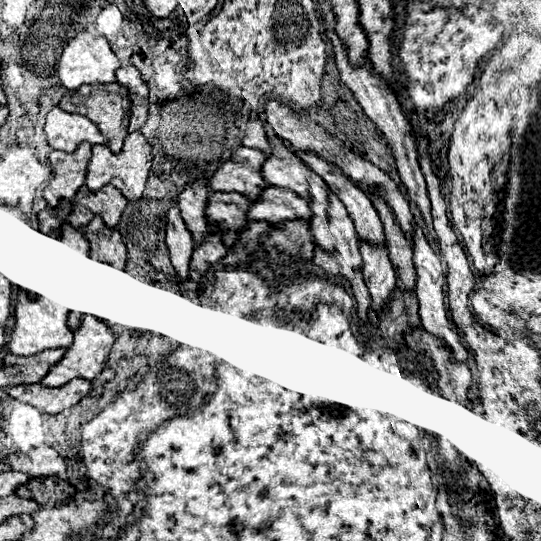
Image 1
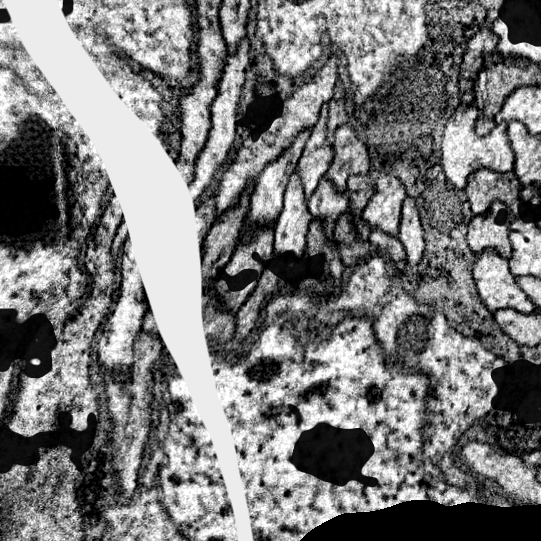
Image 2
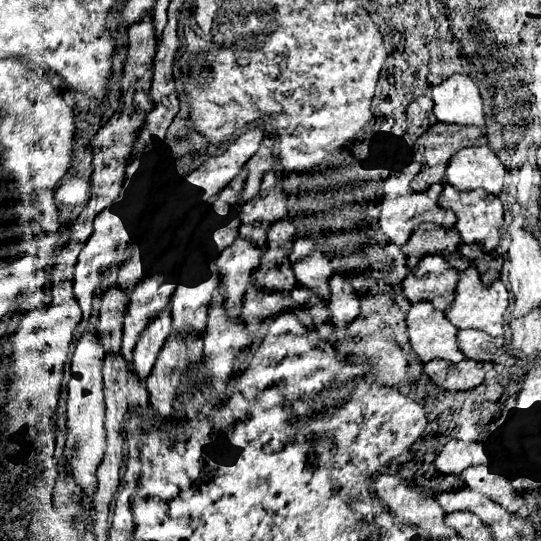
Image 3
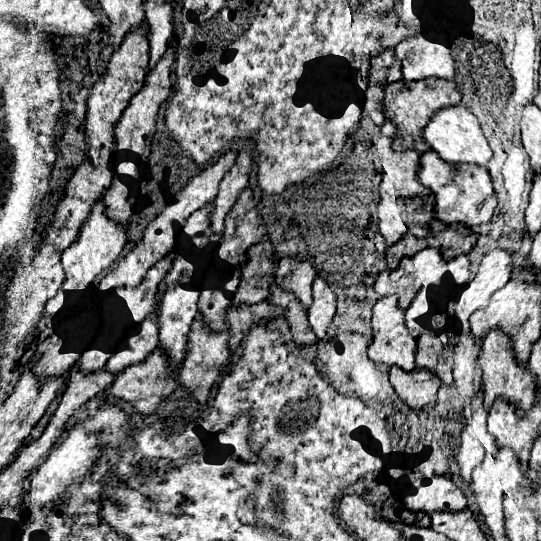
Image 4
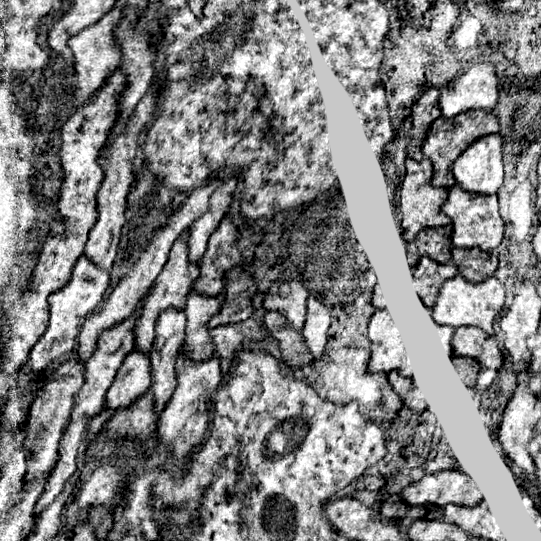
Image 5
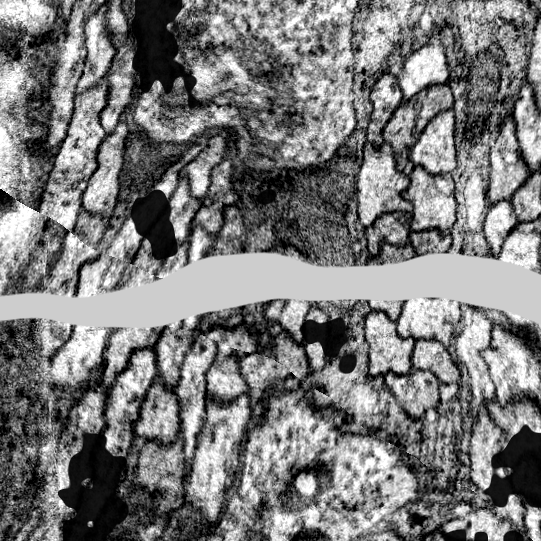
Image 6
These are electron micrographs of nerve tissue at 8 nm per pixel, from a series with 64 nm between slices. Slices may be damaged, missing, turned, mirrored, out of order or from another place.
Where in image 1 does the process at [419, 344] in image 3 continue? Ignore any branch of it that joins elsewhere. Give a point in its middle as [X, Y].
[84, 357]

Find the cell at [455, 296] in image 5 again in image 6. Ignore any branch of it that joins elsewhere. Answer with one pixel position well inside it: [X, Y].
[433, 317]

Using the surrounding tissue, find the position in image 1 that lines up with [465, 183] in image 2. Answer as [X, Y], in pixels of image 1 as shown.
[127, 199]

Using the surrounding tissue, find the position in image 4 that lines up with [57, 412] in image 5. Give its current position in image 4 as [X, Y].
[49, 371]

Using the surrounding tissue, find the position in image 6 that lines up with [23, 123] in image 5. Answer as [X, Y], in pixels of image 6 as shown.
[37, 91]

